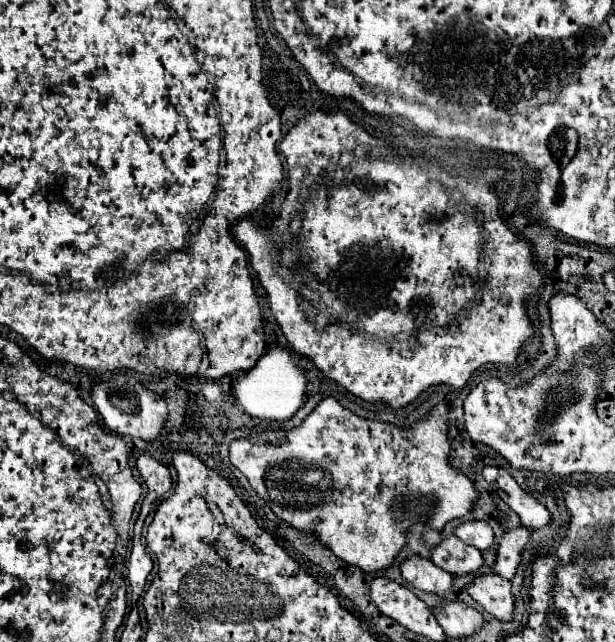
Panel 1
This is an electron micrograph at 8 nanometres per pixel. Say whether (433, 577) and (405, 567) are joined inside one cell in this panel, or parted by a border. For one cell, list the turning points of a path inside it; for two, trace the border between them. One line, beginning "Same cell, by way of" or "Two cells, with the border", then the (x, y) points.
Same cell, by way of (434, 575), (417, 561)

